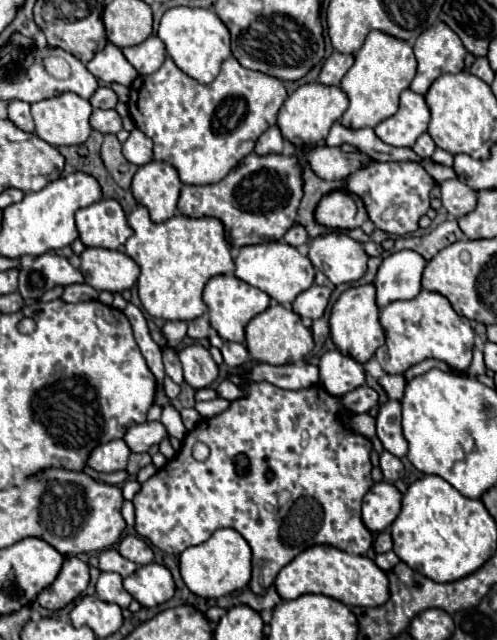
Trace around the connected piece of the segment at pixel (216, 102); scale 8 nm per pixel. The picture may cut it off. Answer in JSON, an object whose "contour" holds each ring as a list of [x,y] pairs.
{"contour":[[[233,56],[223,62],[219,76],[209,86],[203,86],[187,74],[183,74],[173,64],[173,60],[167,58],[155,74],[139,76],[131,84],[127,106],[131,118],[135,120],[135,126],[153,140],[153,160],[169,162],[179,172],[183,184],[197,186],[219,182],[233,166],[237,166],[237,162],[241,162],[241,158],[245,158],[245,154],[251,154],[257,138],[277,122],[277,112],[285,98],[287,92],[279,78],[247,70],[239,66],[239,62]]]}

